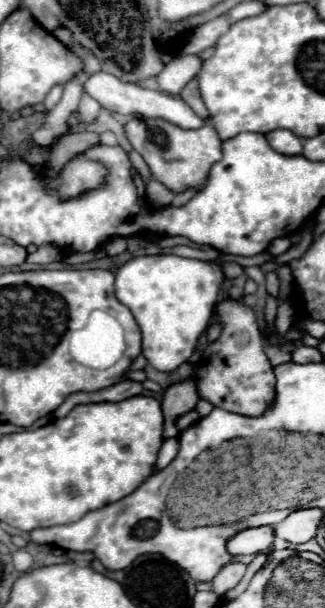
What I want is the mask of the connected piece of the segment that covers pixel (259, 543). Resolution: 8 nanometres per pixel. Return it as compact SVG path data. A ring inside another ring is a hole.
M272 526L248 528L248 530L238 532L232 540L228 540L226 550L232 556L238 556L238 554L260 554L260 552L268 550L272 540L274 540Z

